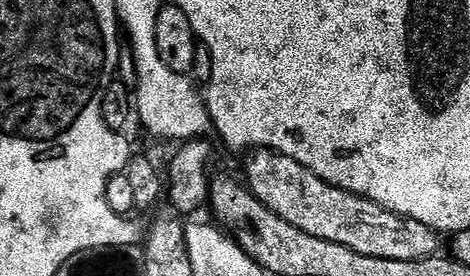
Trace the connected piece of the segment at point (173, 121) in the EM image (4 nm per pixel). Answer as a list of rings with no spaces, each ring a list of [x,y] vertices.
[[[152,16],[152,20],[144,20],[144,40],[140,40],[140,60],[135,62],[134,106],[137,119],[139,120],[140,118],[147,130],[158,138],[170,138],[178,140],[177,142],[201,139],[212,128],[211,116],[208,113],[207,105],[204,103],[203,97],[198,96],[195,90],[197,87],[191,77],[189,75],[175,74],[159,57],[158,44],[155,41],[157,20],[158,16]]]

